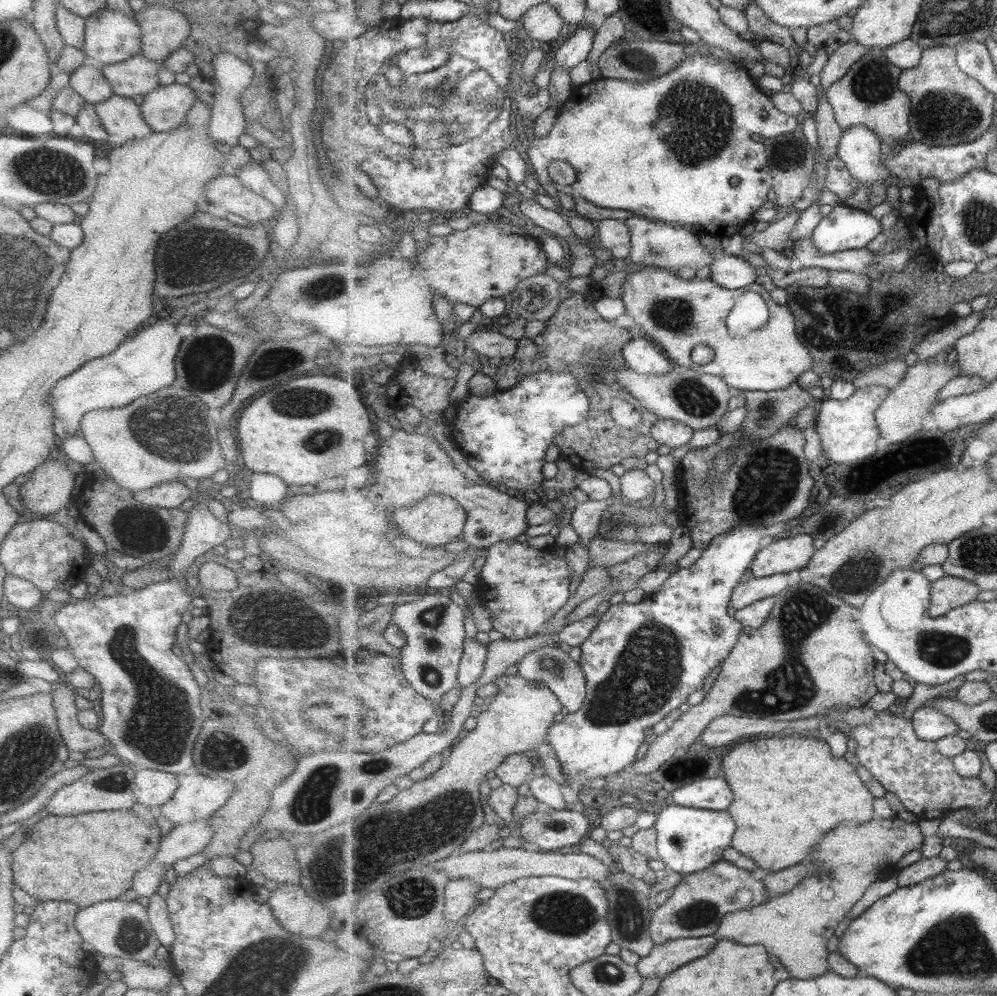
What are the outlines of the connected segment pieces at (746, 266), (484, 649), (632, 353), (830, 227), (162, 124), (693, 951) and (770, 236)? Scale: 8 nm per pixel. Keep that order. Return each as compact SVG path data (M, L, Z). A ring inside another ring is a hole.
M700 231L700 240L714 252L714 264L710 266L712 279L716 284L738 291L758 282L758 270L743 256L727 254L720 238Z
M476 638L467 640L460 671L462 689L476 684L482 678L486 672L488 658L488 646L482 645Z
M646 338L628 342L624 348L624 357L628 360L630 368L639 374L666 375L674 371L668 356L664 358L660 348Z
M838 205L816 228L814 243L826 253L856 250L870 246L881 234L881 221L871 212Z
M160 85L145 96L141 105L144 121L153 132L168 132L187 121L188 112L199 100L198 95L187 85Z
M716 935L703 936L702 938L681 938L678 940L670 941L666 944L657 944L650 956L643 957L636 965L640 973L644 975L645 979L660 978L664 980L672 973L680 968L685 967L686 964L694 962L700 958L705 958L710 954L714 948L721 942L720 938Z
M793 212L780 221L772 221L765 231L754 233L750 237L750 242L757 244L762 249L764 249L764 246L774 248L792 258L797 258L792 232L800 220L800 215L799 212Z

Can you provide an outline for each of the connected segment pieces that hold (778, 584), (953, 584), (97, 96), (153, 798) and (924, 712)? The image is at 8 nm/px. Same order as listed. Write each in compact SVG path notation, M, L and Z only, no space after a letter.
M778 574L775 576L756 577L746 583L741 583L733 595L732 607L738 611L761 602L762 600L779 597L790 586L790 574Z
M947 575L933 583L933 603L929 614L933 618L941 618L955 608L976 603L981 592L978 584Z
M87 62L72 72L69 87L74 88L86 103L105 102L114 95L112 86L103 76L101 66Z
M141 767L134 779L134 796L140 804L157 811L172 798L178 785L177 774Z
M923 706L918 709L912 720L922 740L937 742L948 736L956 735L958 729L962 729L962 726L954 718L950 718L950 715L932 707Z

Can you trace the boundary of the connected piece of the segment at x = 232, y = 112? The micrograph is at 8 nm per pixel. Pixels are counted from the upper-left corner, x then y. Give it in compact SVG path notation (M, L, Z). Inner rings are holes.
M221 49L213 55L211 64L214 70L215 81L211 81L214 92L208 98L211 100L211 122L209 130L212 138L226 150L237 148L241 136L246 128L245 115L240 102L242 92L252 83L255 73L250 65L239 58L236 51L224 52Z

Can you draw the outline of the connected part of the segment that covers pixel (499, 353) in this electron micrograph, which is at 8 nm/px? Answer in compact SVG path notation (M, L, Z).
M488 328L477 330L467 341L467 346L481 357L503 359L513 357L518 352L518 339L504 336Z

